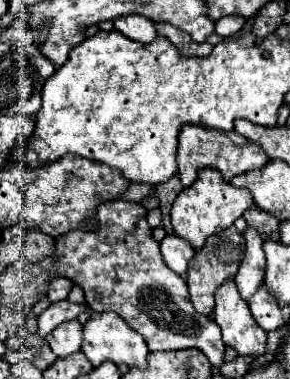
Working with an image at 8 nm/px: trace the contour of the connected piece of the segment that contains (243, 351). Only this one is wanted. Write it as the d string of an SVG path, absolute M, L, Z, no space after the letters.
M227 279L215 293L213 319L221 327L223 341L239 355L263 355L267 333L255 325L247 301L241 299L233 279Z

